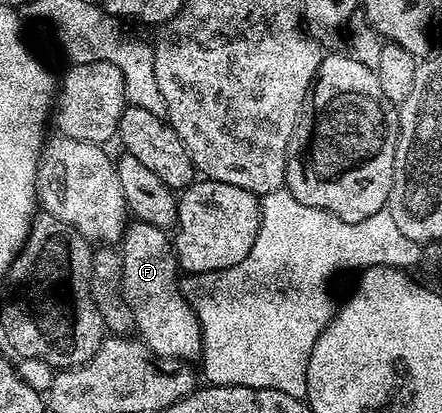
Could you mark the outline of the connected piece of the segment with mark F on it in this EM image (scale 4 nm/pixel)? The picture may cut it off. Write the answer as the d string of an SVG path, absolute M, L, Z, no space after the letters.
M132 220L123 232L121 252L123 254L123 294L125 303L129 303L133 311L138 340L146 343L158 357L194 362L194 357L196 360L202 354L203 336L197 315L191 310L191 304L183 298L183 293L179 289L181 270L168 230L153 227L153 223Z

